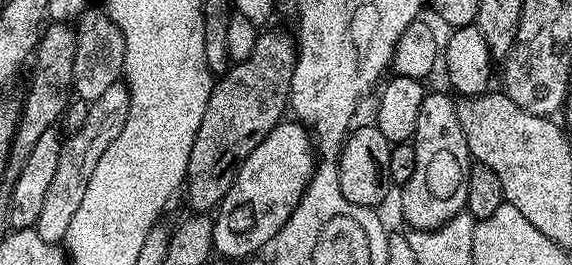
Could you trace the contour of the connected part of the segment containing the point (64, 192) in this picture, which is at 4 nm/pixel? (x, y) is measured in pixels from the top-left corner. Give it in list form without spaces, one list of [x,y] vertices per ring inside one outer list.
[[[118,80],[99,95],[99,100],[89,103],[87,120],[83,126],[64,139],[59,165],[55,168],[55,177],[47,188],[47,196],[35,227],[43,240],[64,243],[67,228],[71,228],[71,219],[87,192],[87,180],[91,180],[91,172],[95,172],[95,164],[99,164],[99,156],[103,156],[103,152],[111,148],[111,140],[115,140],[115,136],[123,132],[123,124],[127,124],[128,106],[129,88],[124,81]]]

